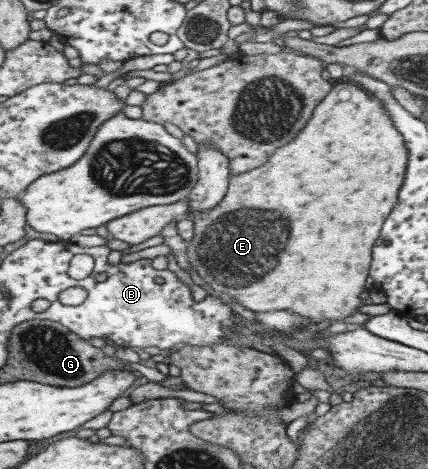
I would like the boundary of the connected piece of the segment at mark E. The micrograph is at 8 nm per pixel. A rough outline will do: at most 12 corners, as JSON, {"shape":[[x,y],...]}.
{"shape":[[337,83],[194,222],[255,313],[347,321],[405,180],[383,103]]}

